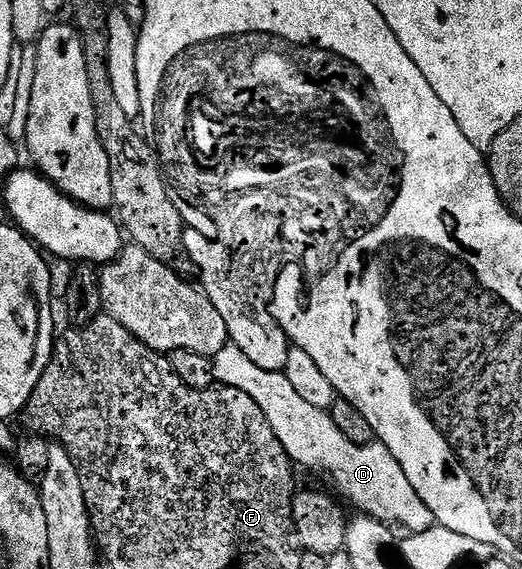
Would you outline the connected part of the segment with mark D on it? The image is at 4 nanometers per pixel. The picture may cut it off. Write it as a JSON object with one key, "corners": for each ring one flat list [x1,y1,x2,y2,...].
{"corners":[[234,345,223,347,221,353,214,355,213,362,216,384,241,389,241,393,249,393,249,397,261,405,261,413,265,413,269,425,273,425,273,433,277,433,292,464,324,471,335,482,334,490,359,510,356,512,388,525,409,525,409,529,415,532,428,531,436,526,429,505,417,497,417,489,409,485,405,469,401,469,397,457,389,453,384,443,376,441,362,447,349,441,349,437,333,425,328,412,316,409,298,395,284,372,266,371,253,365,253,361,249,361,249,357]]}

